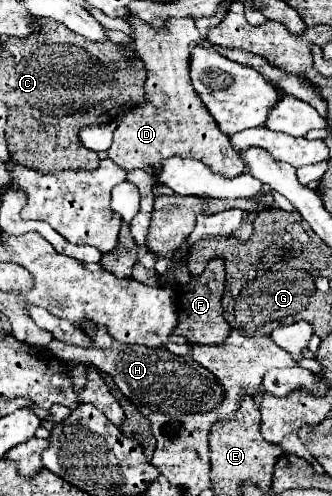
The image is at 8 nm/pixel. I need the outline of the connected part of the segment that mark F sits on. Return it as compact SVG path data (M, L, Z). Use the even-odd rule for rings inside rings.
M223 259L209 261L201 275L191 275L189 283L178 285L179 327L177 327L175 335L183 335L189 343L199 343L199 345L225 343L225 337L231 333L231 327L223 319L223 309L221 309L223 291L225 291Z

